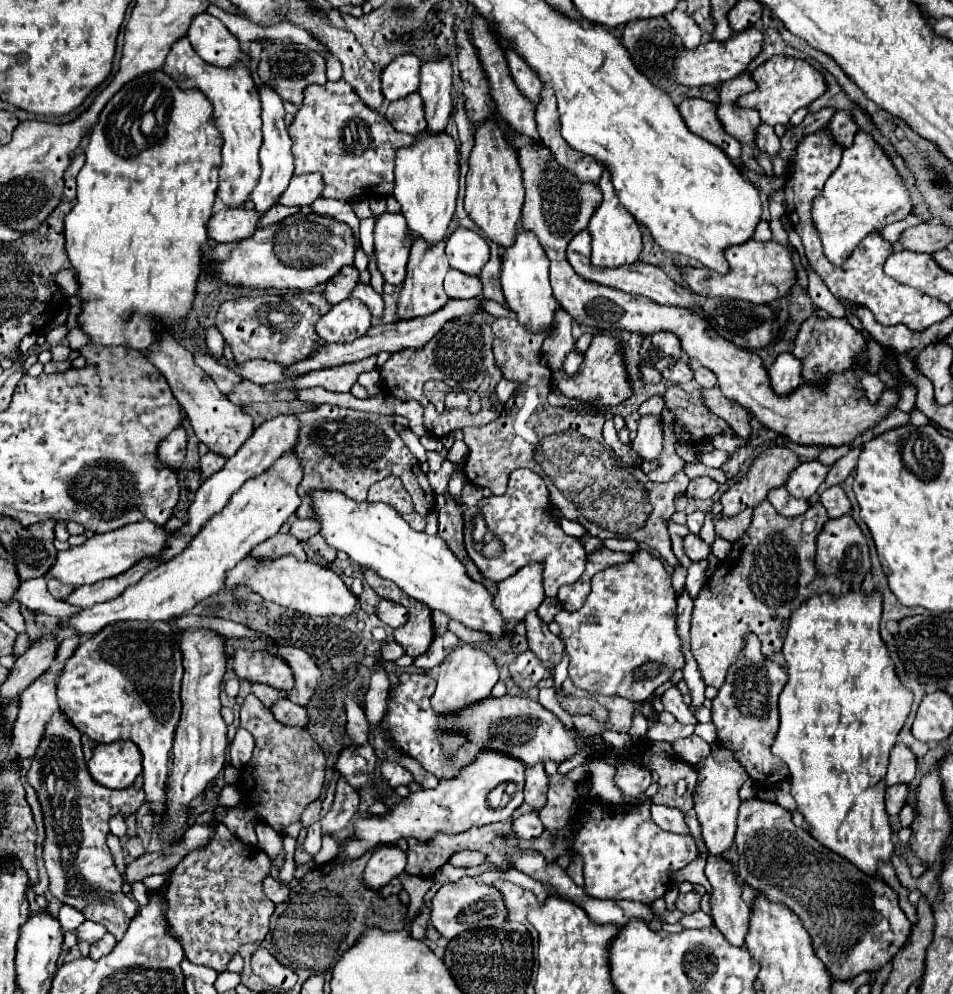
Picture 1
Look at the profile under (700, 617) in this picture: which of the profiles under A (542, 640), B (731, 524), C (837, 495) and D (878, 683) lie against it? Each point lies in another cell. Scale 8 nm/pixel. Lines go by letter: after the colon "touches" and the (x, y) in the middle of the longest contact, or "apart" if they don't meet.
A: apart
B: touches (747, 528)
C: touches (825, 509)
D: touches (800, 607)

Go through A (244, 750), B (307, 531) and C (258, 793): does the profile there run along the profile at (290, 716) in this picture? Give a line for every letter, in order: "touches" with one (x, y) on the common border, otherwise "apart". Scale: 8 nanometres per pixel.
A: apart
B: apart
C: touches (284, 724)

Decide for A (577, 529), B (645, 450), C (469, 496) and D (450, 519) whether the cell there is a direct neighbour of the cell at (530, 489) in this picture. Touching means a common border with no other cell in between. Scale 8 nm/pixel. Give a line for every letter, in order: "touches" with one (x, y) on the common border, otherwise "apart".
A: touches (564, 530)
B: apart
C: touches (473, 505)
D: touches (464, 545)

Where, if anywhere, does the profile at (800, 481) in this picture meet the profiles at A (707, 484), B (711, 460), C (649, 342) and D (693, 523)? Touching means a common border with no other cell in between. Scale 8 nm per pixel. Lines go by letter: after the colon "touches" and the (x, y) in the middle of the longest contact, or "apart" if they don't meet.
A: apart
B: apart
C: apart
D: apart

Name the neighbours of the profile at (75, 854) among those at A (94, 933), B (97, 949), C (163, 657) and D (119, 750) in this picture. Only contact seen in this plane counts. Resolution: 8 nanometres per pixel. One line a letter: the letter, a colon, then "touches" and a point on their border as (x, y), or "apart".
A: touches (98, 922)
B: touches (113, 935)
C: touches (70, 721)
D: touches (105, 786)

